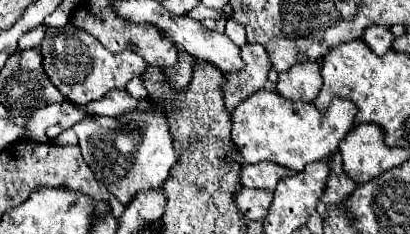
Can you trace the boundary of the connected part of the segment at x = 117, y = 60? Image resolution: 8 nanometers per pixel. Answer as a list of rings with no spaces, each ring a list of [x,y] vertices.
[[[67,23],[65,27],[47,27],[45,37],[39,45],[43,57],[43,71],[49,81],[63,93],[63,97],[75,105],[87,105],[101,99],[111,89],[125,89],[125,83],[139,77],[147,63],[133,51],[111,53],[87,31]]]

